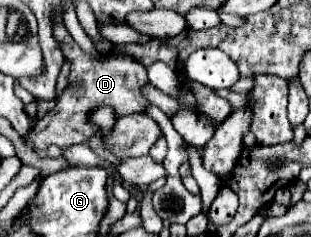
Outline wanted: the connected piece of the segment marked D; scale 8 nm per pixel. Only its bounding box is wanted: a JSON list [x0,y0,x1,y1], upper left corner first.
[25,16,151,152]

